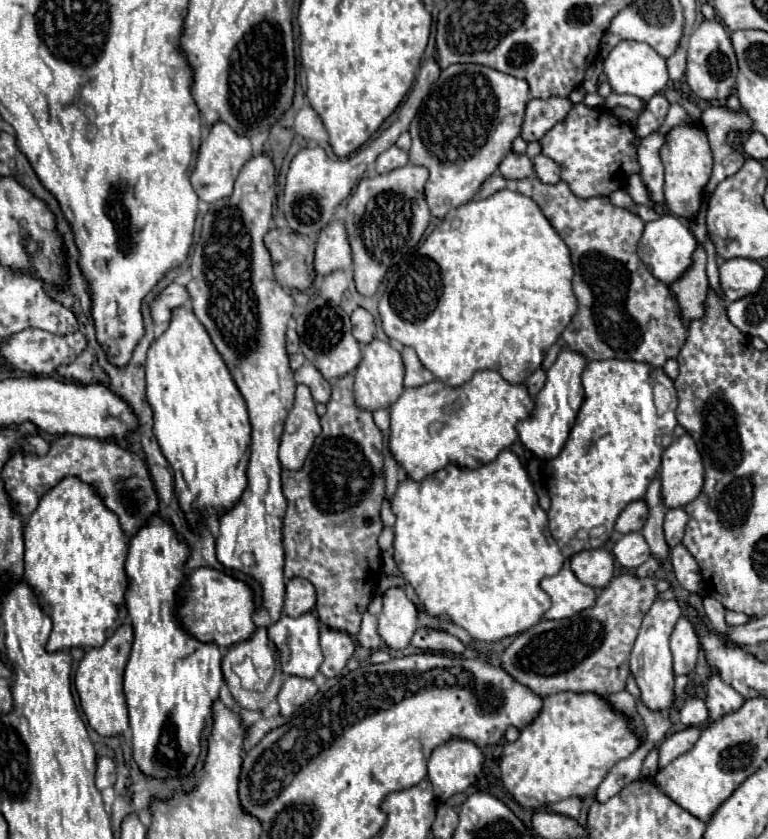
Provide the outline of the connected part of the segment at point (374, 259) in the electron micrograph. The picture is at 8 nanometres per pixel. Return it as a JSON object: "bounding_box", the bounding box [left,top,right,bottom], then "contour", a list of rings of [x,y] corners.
{"bounding_box":[347,165,429,297],"contour":[[[405,165],[373,179],[361,179],[353,195],[347,199],[347,239],[353,251],[353,269],[357,291],[365,297],[377,293],[395,251],[411,251],[429,225],[429,207],[425,203],[423,185],[429,177],[425,167]]]}

